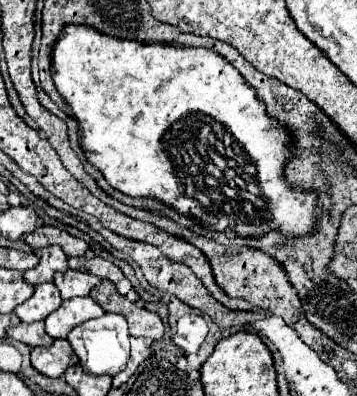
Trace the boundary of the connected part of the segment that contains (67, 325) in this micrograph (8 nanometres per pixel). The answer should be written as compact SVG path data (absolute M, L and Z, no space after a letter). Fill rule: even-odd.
M90 296L64 300L62 306L46 318L46 332L52 338L66 338L72 328L90 318L100 318L102 314L104 310Z

